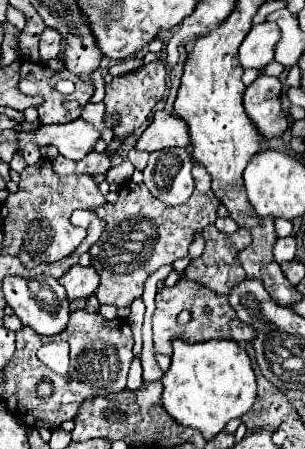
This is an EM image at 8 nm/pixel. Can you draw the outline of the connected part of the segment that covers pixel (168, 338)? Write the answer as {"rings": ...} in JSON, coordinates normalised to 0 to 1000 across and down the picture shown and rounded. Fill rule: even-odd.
{"rings":[[[603,617],[570,639],[538,639],[511,653],[511,693],[498,702],[498,733],[505,733],[505,777],[511,786],[538,791],[564,786],[570,751],[616,764],[656,764],[682,755],[761,755],[820,764],[839,755],[839,737],[774,706],[774,693],[748,679],[734,657],[708,657],[682,639]],[[603,688],[623,693],[630,706],[610,724],[584,724],[584,702]]]}

